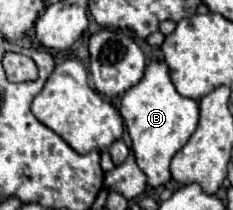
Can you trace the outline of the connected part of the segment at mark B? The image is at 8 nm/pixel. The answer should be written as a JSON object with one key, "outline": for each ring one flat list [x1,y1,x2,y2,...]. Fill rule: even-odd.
{"outline":[[152,59,146,69,144,77,138,85,130,87,122,95,120,115,124,117,126,129,132,139,132,149,136,153,138,165,146,171,148,185,160,187,170,181,170,159,184,147,190,135,198,127,198,101,190,97,182,97,170,81,170,71,164,61]]}

